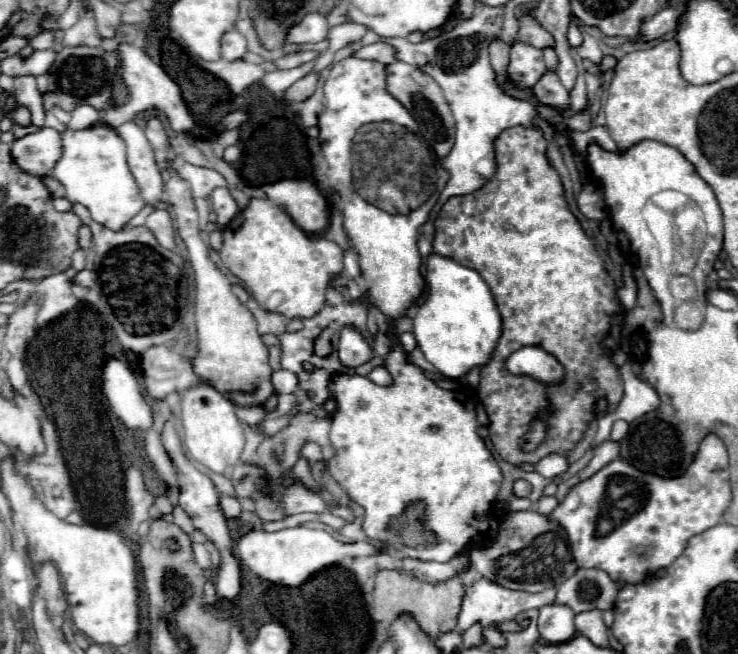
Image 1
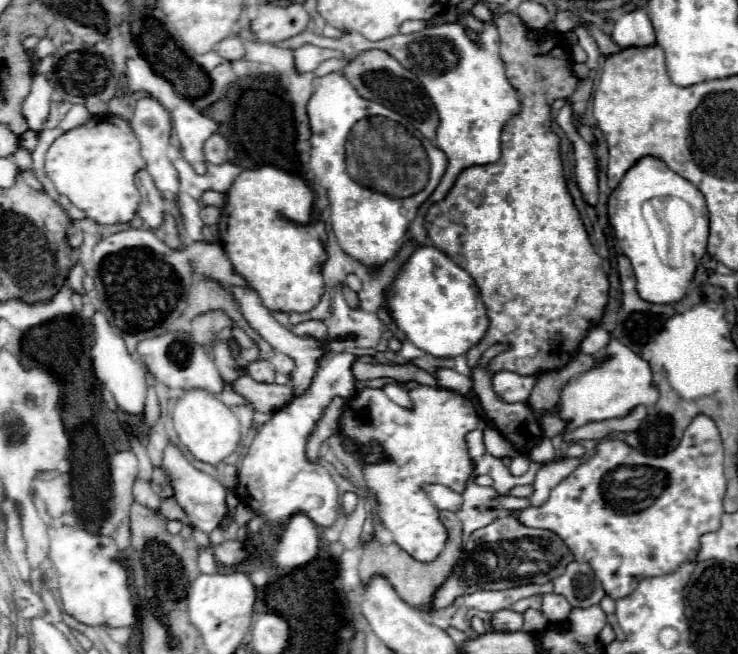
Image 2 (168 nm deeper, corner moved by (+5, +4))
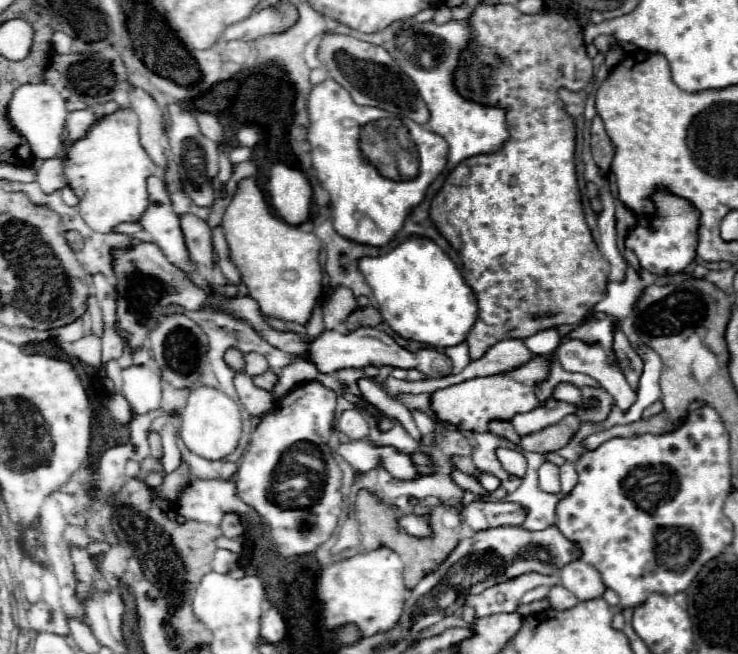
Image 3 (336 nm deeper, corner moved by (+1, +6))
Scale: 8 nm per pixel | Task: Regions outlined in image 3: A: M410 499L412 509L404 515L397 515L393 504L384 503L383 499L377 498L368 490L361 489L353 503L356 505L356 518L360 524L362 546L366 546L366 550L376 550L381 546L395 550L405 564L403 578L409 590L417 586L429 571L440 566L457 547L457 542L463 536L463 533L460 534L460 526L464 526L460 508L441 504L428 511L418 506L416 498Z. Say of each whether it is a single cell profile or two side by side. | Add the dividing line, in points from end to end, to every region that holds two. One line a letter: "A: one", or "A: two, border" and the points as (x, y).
A: two, border (429, 511), (429, 532), (423, 536), (408, 533), (398, 523), (399, 515)

